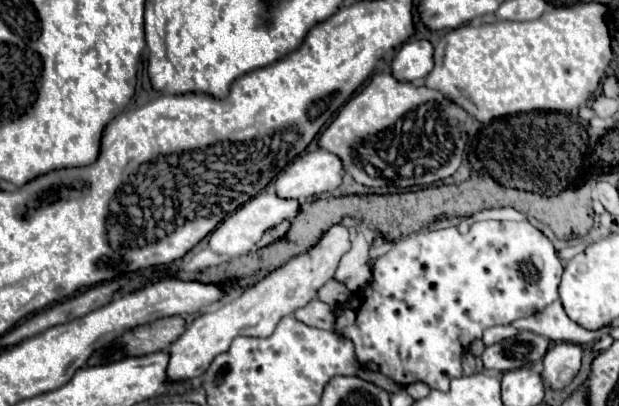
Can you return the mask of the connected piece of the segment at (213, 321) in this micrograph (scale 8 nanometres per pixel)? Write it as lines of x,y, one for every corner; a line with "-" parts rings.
334,224
330,232
322,234
322,240
314,244
314,248
306,250
302,256
292,256
286,264
278,266
274,272
264,276
260,282
248,286
240,294
228,296
216,310
198,316
186,332
170,344
170,364
168,378
170,380
192,380
200,378
206,368
212,364
214,356
226,352
230,342
238,336
270,336
278,326
278,320
294,314
298,308
304,308
310,300
314,300
320,288
334,278
340,258
352,248
352,230
346,224

